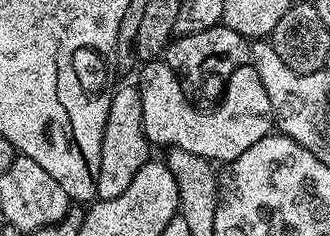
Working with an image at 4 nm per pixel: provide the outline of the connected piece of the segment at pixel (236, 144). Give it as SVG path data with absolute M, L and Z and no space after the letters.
M166 60L149 61L142 68L138 70L137 88L141 95L143 130L152 146L175 146L195 156L203 156L212 163L229 163L237 159L241 151L249 151L257 139L272 132L275 117L271 114L269 95L261 83L261 75L257 75L255 66L250 63L237 67L237 71L227 78L222 90L223 102L208 113L191 106L184 82L176 77Z

